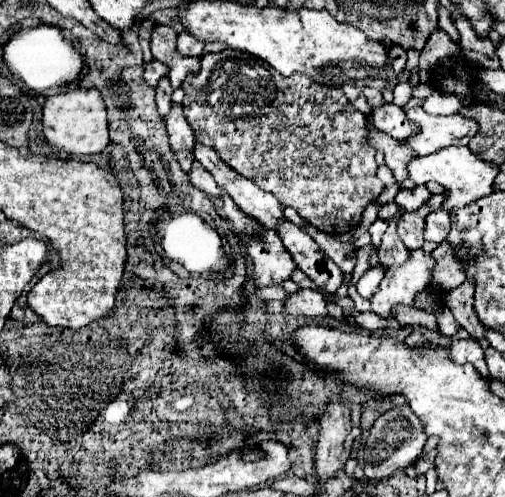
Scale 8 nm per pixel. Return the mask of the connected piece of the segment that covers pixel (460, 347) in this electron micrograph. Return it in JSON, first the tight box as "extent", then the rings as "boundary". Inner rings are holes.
{"extent":[452,338,488,378],"boundary":[[[468,338],[468,340],[454,340],[452,342],[452,360],[458,362],[472,362],[476,366],[476,370],[488,378],[488,370],[484,364],[484,350],[480,346],[478,340]]]}

